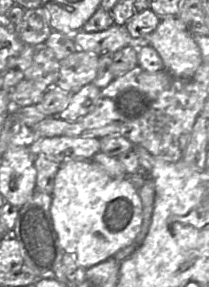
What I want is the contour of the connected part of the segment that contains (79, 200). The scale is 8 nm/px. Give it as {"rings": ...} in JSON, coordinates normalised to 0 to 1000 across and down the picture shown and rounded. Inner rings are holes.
{"rings":[[[340,554],[311,557],[306,564],[287,568],[282,589],[263,613],[258,652],[244,676],[239,746],[254,794],[273,815],[278,840],[301,875],[340,889],[373,923],[416,937],[536,895],[560,875],[636,847],[660,808],[670,805],[670,787],[679,780],[679,707],[656,662],[617,627],[617,610],[593,624],[550,624],[531,617],[469,568],[450,564],[445,557]]]}

